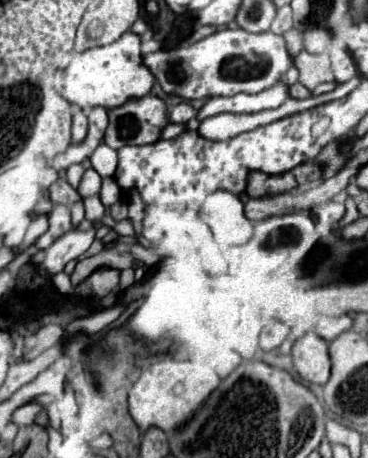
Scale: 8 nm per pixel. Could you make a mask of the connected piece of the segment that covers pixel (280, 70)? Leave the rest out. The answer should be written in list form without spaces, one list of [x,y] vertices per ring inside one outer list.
[[[224,29],[186,47],[176,47],[170,51],[160,49],[144,55],[144,65],[148,65],[162,89],[182,99],[260,93],[278,83],[290,63],[292,61],[280,35],[270,31],[254,35],[244,29]]]

